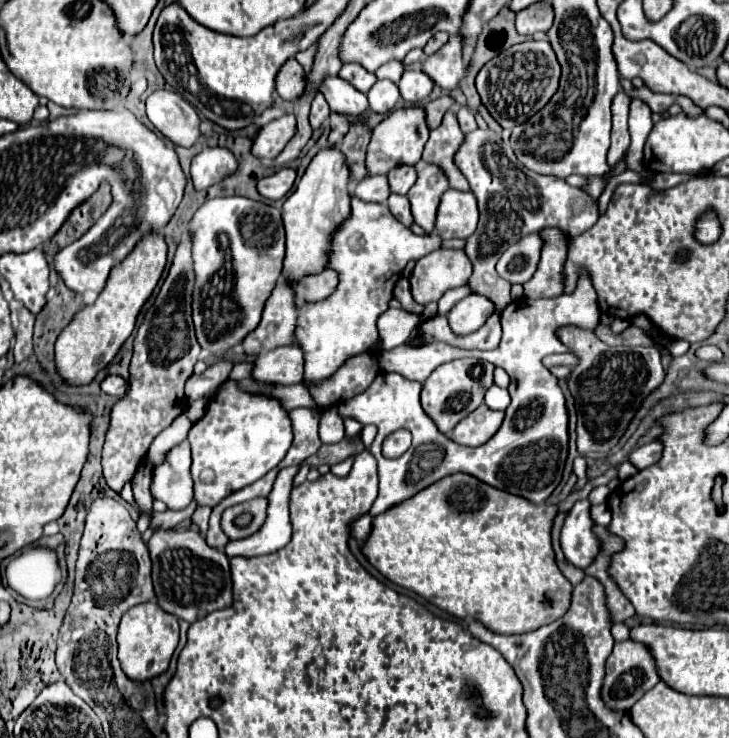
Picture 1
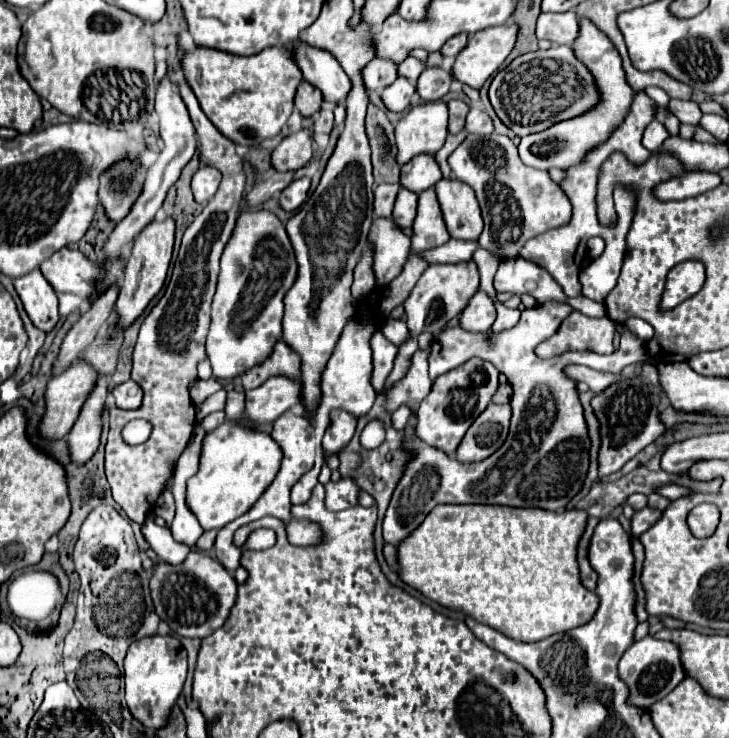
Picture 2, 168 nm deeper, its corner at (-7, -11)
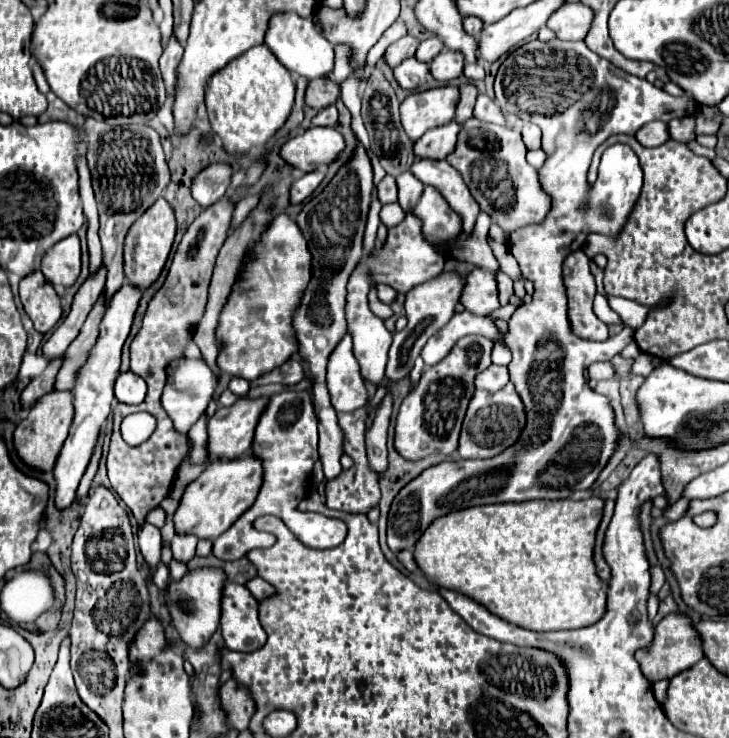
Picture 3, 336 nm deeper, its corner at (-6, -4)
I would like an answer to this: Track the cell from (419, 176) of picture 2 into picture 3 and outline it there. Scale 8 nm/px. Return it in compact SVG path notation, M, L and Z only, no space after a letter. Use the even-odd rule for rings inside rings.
M451 121L439 129L427 131L413 147L415 159L431 159L431 161L443 161L455 147L457 133L461 125Z

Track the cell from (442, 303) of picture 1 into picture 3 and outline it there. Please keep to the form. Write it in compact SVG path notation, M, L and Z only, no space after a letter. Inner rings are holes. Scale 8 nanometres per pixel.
M489 235L487 236L487 241L500 264L501 270L507 273L507 275L509 275L513 280L525 279L521 273L517 261L513 255L511 255L508 247L505 244L493 241Z

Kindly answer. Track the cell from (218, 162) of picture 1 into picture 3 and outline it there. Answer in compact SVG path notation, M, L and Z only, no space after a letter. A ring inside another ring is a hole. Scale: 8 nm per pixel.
M211 163L201 173L197 173L191 181L191 195L201 205L213 205L223 197L227 185L231 183L233 167L227 163Z

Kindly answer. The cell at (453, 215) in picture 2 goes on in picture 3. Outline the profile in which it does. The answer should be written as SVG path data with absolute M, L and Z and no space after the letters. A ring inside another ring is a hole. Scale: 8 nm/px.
M415 161L411 167L411 173L417 175L417 179L423 185L433 185L445 201L451 205L451 209L461 217L461 225L465 233L471 233L475 219L479 215L479 205L471 197L469 187L465 185L459 171L455 171L447 161Z

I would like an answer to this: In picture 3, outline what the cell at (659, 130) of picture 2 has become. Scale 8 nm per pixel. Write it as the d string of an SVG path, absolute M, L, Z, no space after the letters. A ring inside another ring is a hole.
M653 121L643 125L643 129L639 129L639 133L635 135L639 139L641 145L645 147L657 147L663 145L663 141L669 139L669 125L663 121Z

